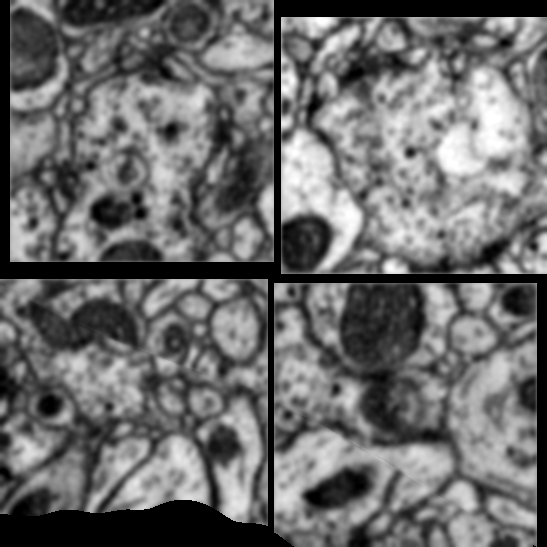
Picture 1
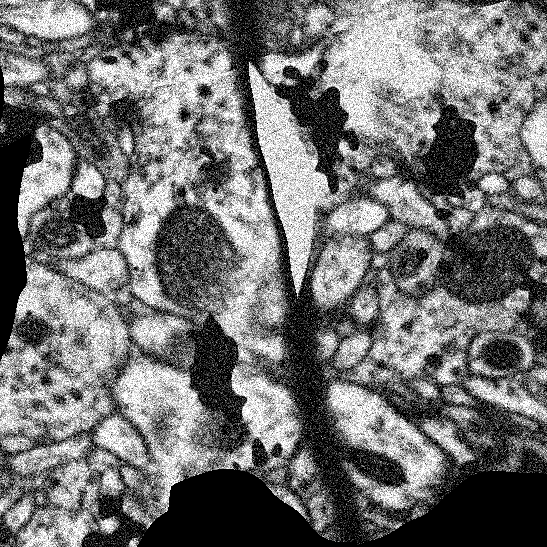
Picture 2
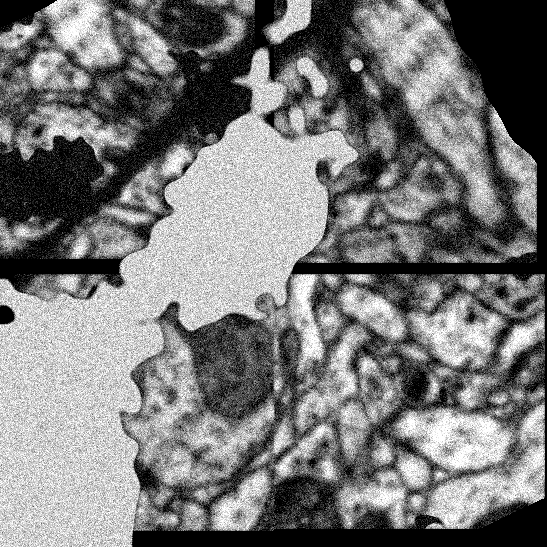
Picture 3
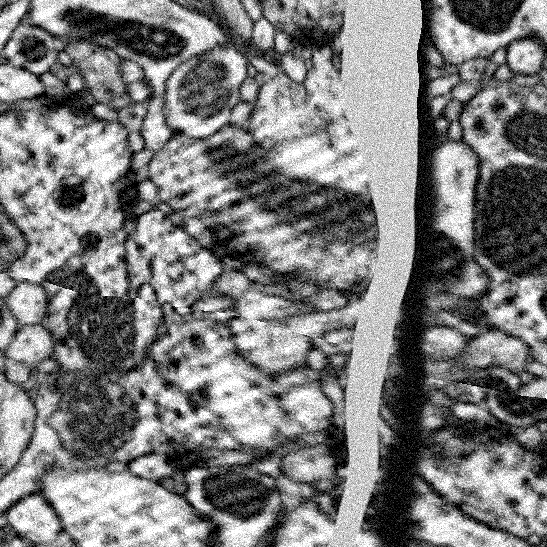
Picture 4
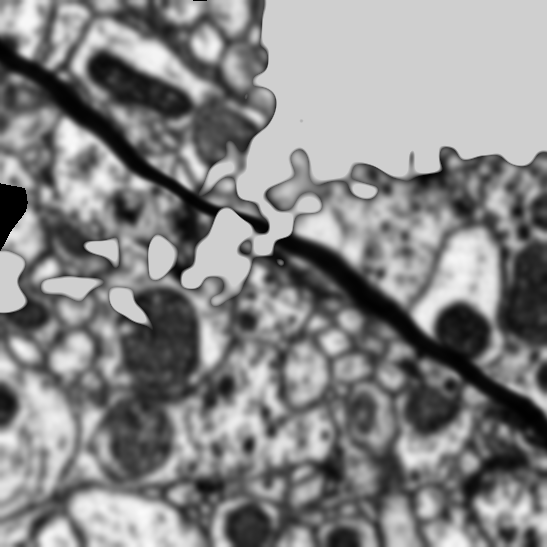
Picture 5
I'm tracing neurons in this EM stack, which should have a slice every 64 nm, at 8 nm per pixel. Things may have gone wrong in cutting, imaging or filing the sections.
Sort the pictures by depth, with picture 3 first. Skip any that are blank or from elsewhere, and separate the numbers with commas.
3, 4, 5, 1, 2

